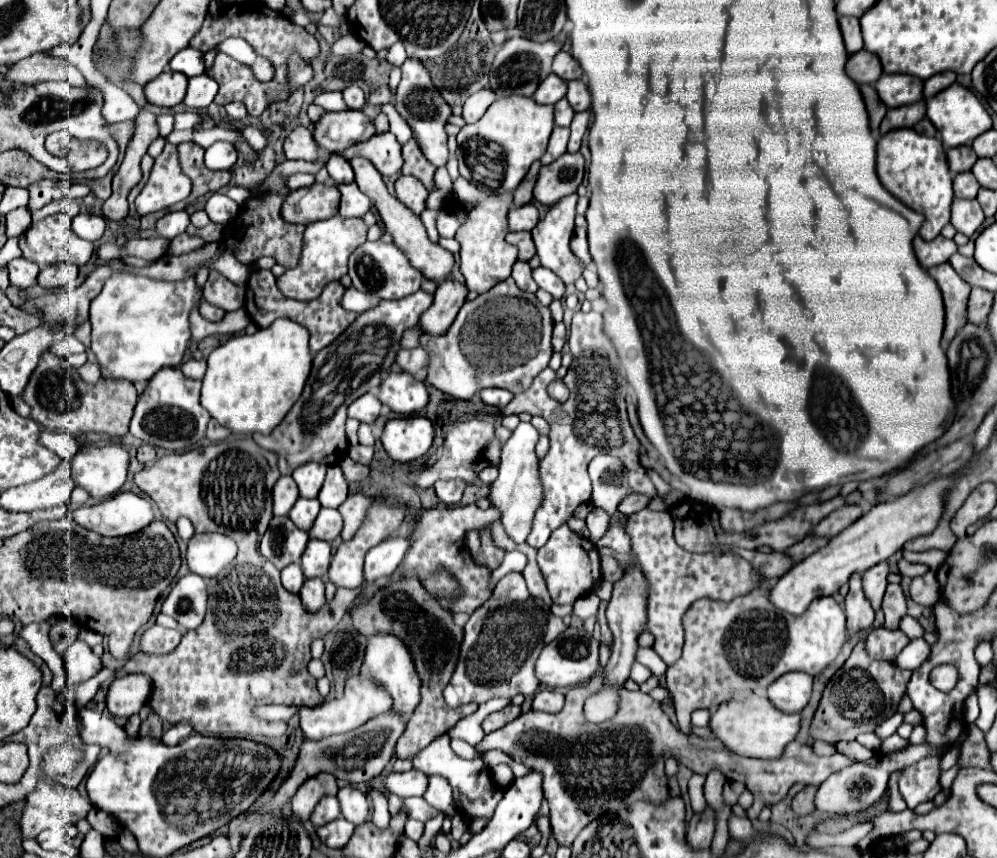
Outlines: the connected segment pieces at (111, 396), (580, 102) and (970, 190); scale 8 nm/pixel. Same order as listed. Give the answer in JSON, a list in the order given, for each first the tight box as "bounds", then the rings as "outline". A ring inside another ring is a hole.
[{"bounds":[22,350,138,436],"outline":[[[44,350],[22,392],[22,400],[30,406],[30,418],[50,432],[64,432],[80,436],[88,432],[102,432],[108,436],[128,434],[128,424],[138,400],[136,388],[130,380],[100,378],[98,384],[86,384],[76,370],[64,368],[66,358]]]},{"bounds":[566,80,590,112],"outline":[[[570,80],[568,82],[566,98],[576,112],[582,112],[582,110],[590,108],[590,92],[588,92],[588,86],[582,80]]]},{"bounds":[954,172,978,198],"outline":[[[962,172],[962,174],[956,174],[954,178],[954,194],[958,198],[976,198],[978,194],[978,180],[974,178],[972,172]]]}]

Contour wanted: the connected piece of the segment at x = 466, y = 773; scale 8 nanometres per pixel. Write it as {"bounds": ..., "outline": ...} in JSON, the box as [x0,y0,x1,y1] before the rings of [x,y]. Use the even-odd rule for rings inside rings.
{"bounds":[414,734,504,820],"outline":[[[444,734],[436,740],[432,740],[426,748],[422,748],[416,754],[414,768],[426,772],[428,776],[438,774],[442,778],[448,780],[448,784],[452,786],[452,798],[456,804],[456,810],[466,818],[466,820],[474,820],[474,818],[486,818],[490,820],[490,816],[494,814],[496,804],[500,802],[500,798],[504,796],[504,788],[500,788],[494,780],[492,780],[492,772],[490,768],[484,764],[484,760],[478,756],[476,760],[464,760],[460,756],[454,754],[454,750],[450,748],[450,738]]]}

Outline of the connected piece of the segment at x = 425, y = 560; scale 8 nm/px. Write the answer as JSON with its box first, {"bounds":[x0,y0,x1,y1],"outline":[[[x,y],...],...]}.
{"bounds":[404,504,502,614],"outline":[[[468,504],[468,506],[442,506],[440,510],[424,512],[422,518],[414,520],[414,528],[410,532],[412,546],[406,552],[404,570],[416,570],[420,580],[438,568],[450,570],[464,590],[460,600],[450,604],[450,610],[472,614],[476,608],[480,608],[492,596],[492,590],[490,590],[492,570],[472,564],[470,554],[462,548],[462,536],[470,528],[482,528],[490,522],[500,520],[500,516],[502,514],[498,512],[498,508],[494,508],[494,504],[490,504],[488,510],[480,510],[476,504]]]}

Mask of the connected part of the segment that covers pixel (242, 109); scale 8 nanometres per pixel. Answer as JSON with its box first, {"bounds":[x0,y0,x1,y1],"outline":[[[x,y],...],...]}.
{"bounds":[224,102,248,120],"outline":[[[230,102],[230,104],[226,104],[224,108],[226,108],[228,116],[230,116],[230,118],[234,118],[234,120],[244,120],[244,118],[248,116],[246,106],[244,106],[244,104],[240,104],[240,102]]]}

